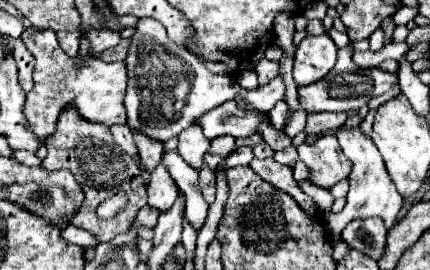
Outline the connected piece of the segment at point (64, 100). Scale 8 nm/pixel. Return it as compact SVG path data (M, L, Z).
M28 27L28 29L24 29L20 39L36 59L34 89L26 95L28 99L24 105L24 113L26 113L28 127L34 131L34 135L38 139L46 139L48 135L54 133L54 125L56 125L56 119L58 119L62 107L70 105L70 103L74 103L74 107L80 111L80 115L88 121L104 123L106 127L124 123L122 97L124 97L126 85L128 85L128 73L126 73L124 61L104 63L104 61L100 61L100 57L92 57L92 59L88 59L88 65L76 73L76 61L60 49L60 45L56 41L56 33L52 33L52 29Z

